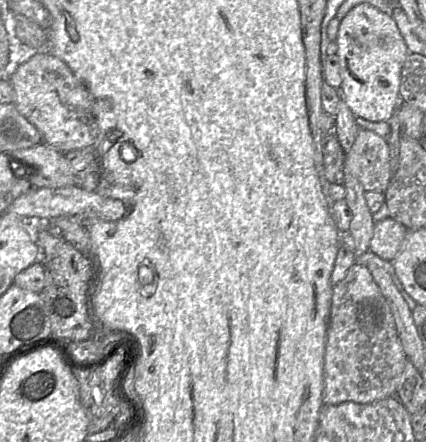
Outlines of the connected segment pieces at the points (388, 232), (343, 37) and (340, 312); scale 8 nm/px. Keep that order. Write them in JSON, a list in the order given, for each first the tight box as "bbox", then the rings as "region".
[{"bbox":[369,218,408,261],"region":[[[392,218],[375,223],[369,250],[386,261],[392,261],[402,248],[408,229]]]},{"bbox":[336,3,409,122],"region":[[[360,3],[341,19],[336,44],[342,79],[338,90],[349,110],[371,122],[390,120],[398,108],[401,69],[409,55],[393,17],[371,4]]]},{"bbox":[323,265,407,404],"region":[[[352,265],[345,278],[333,287],[324,355],[323,404],[365,404],[397,396],[407,362],[393,313],[371,271],[364,265]]]}]

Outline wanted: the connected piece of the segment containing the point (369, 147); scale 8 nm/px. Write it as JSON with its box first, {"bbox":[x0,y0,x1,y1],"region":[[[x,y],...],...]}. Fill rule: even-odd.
{"bbox":[344,128,393,193],"region":[[[360,128],[344,158],[344,174],[356,178],[365,191],[384,193],[393,177],[387,141]]]}

